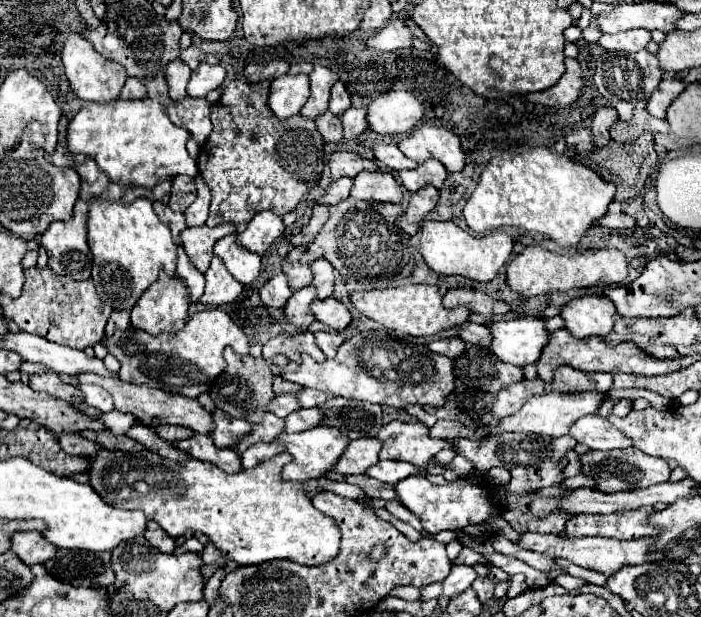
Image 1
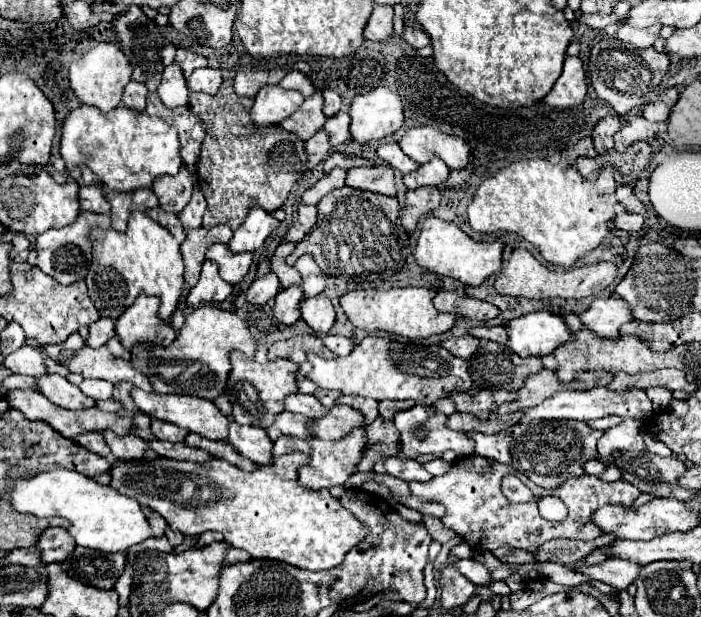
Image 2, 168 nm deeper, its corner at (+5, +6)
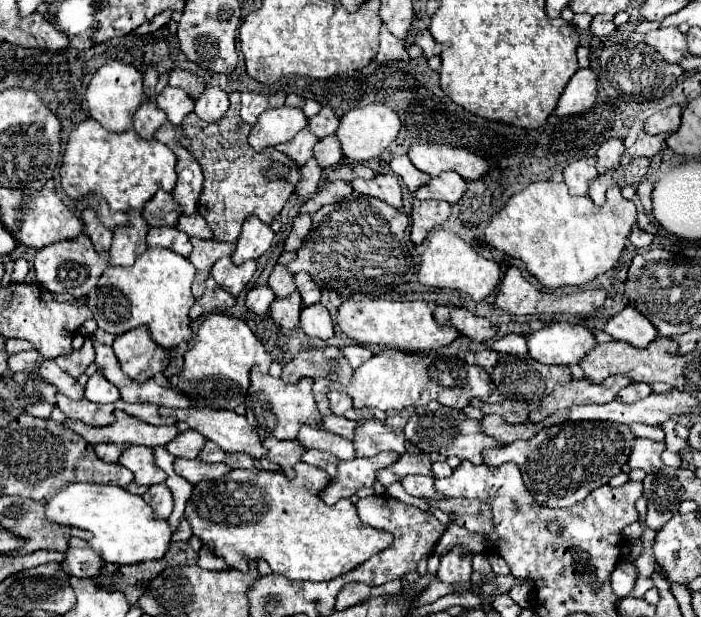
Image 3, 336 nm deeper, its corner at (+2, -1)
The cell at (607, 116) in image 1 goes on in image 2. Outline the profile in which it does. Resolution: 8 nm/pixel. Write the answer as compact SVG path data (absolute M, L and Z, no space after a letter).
M617 116L603 118L593 130L593 144L597 154L605 154L613 148L613 136L621 130L621 120Z

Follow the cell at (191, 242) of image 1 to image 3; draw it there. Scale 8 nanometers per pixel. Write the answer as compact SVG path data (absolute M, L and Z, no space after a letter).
M190 239L190 241L194 245L194 249L192 249L188 259L196 267L196 277L194 277L194 283L192 283L192 295L196 299L200 299L202 293L204 293L204 283L206 283L206 279L210 275L212 265L220 257L232 255L236 245L234 243L218 243L214 239L208 239L208 241L204 241L204 239Z

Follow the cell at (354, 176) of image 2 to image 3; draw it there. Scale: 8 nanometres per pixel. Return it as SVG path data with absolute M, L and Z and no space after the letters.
M376 175L370 181L354 179L350 185L356 193L378 197L392 207L402 207L402 187L396 175Z

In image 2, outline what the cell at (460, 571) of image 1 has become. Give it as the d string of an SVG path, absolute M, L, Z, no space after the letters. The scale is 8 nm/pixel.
M469 558L469 560L459 560L457 562L457 570L461 570L461 574L465 574L473 584L477 586L489 586L493 582L491 578L491 570L485 568L481 562Z

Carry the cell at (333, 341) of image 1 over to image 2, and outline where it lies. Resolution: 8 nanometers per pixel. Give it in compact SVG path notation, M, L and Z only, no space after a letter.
M325 334L323 336L323 342L329 350L333 350L337 356L347 356L353 348L355 348L355 342L351 338L345 338L345 336L331 336L331 334Z

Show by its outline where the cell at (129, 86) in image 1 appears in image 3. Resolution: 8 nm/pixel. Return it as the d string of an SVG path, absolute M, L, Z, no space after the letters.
M144 101L144 105L140 105L140 109L134 113L134 129L144 139L152 139L154 131L164 121L166 121L164 111L160 111L158 105L152 101Z

